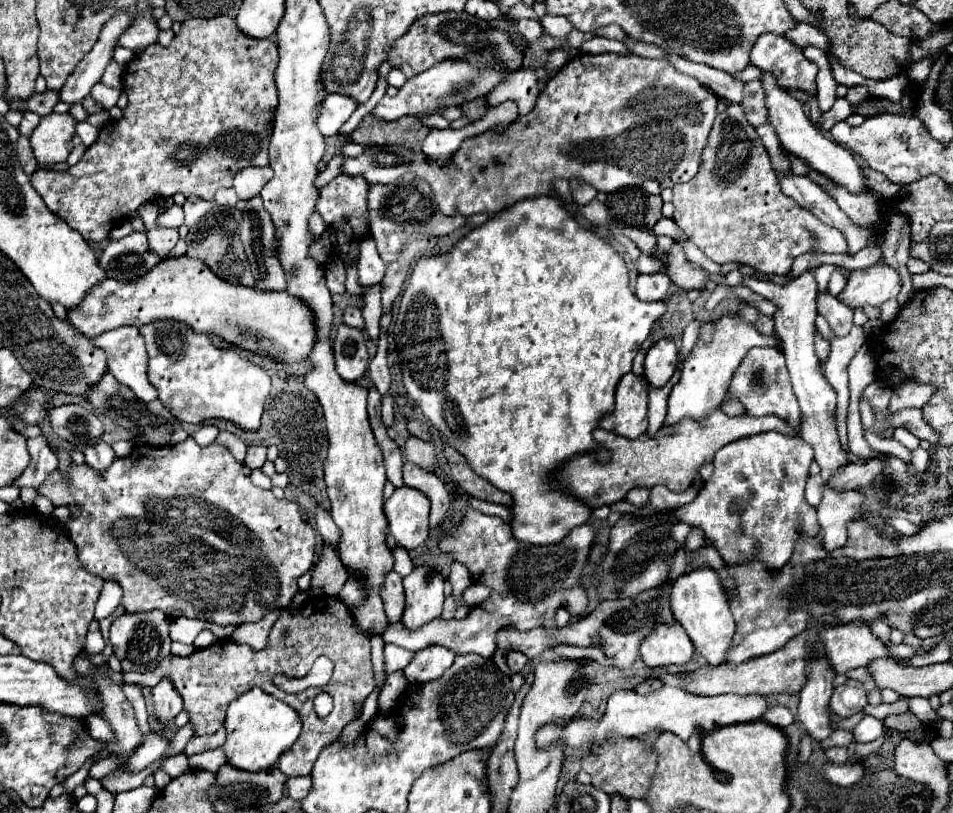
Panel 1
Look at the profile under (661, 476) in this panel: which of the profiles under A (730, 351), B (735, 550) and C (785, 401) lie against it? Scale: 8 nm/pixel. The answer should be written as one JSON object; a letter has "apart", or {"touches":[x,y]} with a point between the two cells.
{"A":{"touches":[691,418]},"B":{"touches":[751,435]},"C":{"touches":[776,417]}}

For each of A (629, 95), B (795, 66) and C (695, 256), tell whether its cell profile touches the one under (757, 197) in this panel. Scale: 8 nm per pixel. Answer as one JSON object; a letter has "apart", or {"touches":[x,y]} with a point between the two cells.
{"A":{"touches":[701,155]},"B":"apart","C":{"touches":[704,253]}}

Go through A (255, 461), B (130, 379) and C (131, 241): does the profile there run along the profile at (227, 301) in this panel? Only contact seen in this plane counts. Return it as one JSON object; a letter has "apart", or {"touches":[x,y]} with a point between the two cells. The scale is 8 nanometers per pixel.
{"A":"apart","B":{"touches":[115,328]},"C":{"touches":[135,277]}}

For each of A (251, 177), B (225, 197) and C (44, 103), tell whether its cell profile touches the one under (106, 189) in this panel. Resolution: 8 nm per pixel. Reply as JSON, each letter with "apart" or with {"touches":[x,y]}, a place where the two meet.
{"A":{"touches":[245,168]},"B":{"touches":[219,189]},"C":"apart"}

